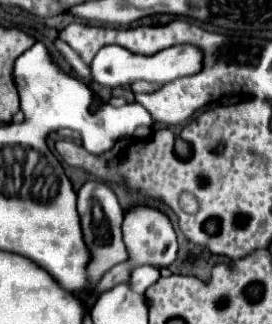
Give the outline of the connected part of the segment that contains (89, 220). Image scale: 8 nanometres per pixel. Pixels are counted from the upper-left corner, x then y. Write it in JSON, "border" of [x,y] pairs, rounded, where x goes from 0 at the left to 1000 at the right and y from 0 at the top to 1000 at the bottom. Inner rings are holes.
{"border":[[[324,556],[287,586],[287,660],[294,660],[294,679],[301,679],[309,741],[331,765],[331,784],[338,784],[338,809],[324,821],[324,858],[346,883],[382,852],[390,833],[404,833],[419,815],[441,815],[449,802],[471,802],[471,778],[456,765],[449,716],[441,716],[456,648],[441,642],[434,611],[426,611],[426,599],[412,593],[412,580],[397,568]]]}

